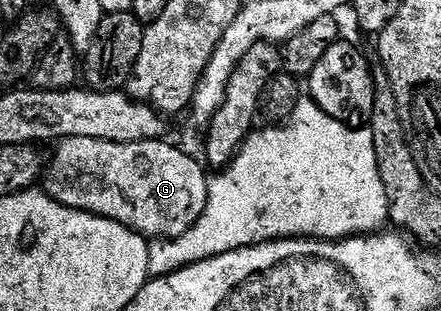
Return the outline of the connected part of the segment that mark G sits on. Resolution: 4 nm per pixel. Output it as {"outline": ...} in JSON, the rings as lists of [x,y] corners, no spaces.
{"outline":[[[70,136],[54,145],[55,153],[41,177],[42,191],[67,208],[116,220],[148,238],[171,240],[188,232],[203,213],[209,172],[189,153],[167,142],[160,138],[122,144]]]}

